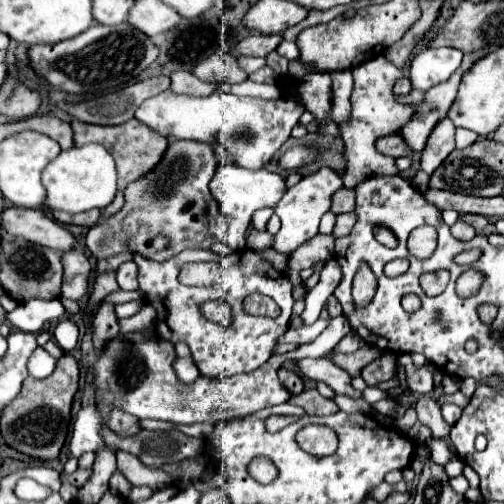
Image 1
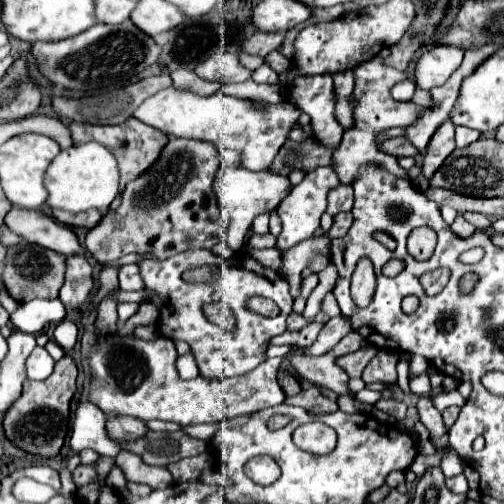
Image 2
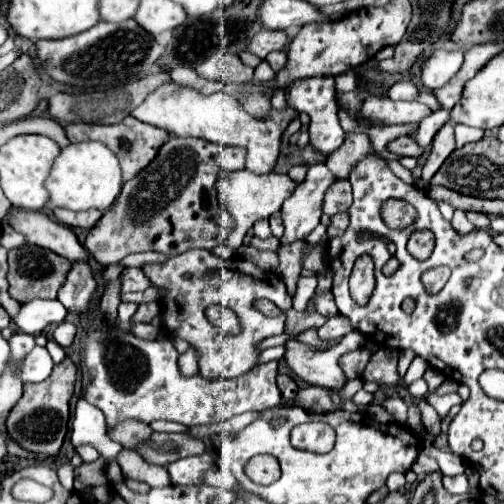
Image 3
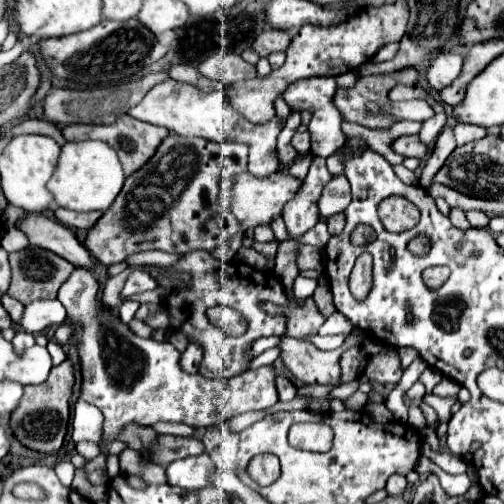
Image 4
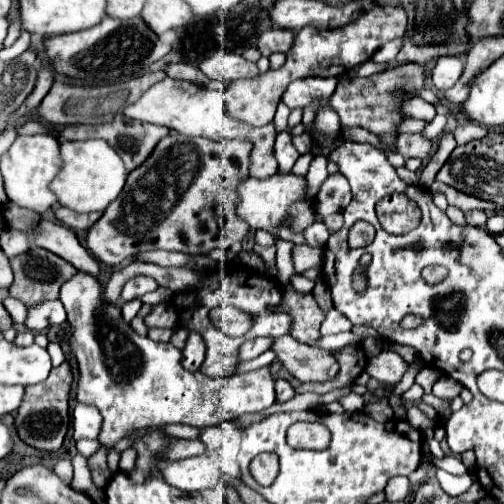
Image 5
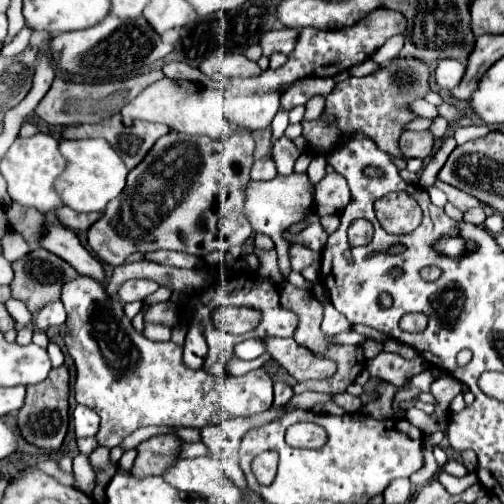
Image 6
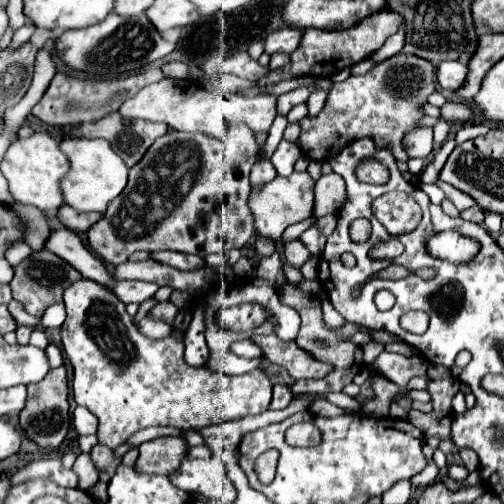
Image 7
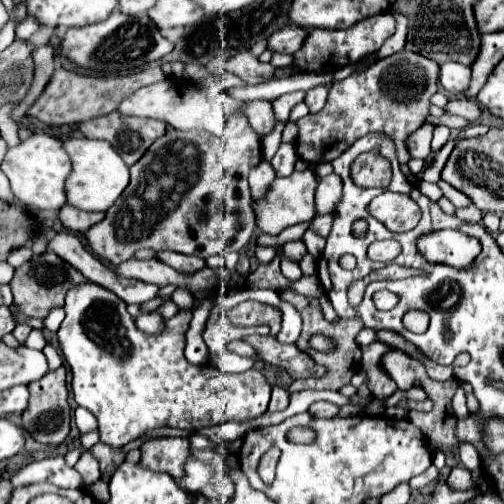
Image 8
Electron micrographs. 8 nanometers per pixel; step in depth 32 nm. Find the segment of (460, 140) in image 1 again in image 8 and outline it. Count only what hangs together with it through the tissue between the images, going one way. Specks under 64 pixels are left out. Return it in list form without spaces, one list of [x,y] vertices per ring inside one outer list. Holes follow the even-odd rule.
[[[472,124],[471,126],[466,126],[464,130],[460,130],[458,132],[458,140],[462,140],[462,138],[474,138],[474,136],[481,136],[488,132],[488,126],[484,124]]]

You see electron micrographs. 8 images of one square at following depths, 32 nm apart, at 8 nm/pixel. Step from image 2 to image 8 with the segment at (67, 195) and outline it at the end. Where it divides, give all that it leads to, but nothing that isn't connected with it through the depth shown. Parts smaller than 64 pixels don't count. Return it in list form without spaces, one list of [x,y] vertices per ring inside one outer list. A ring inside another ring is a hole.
[[[68,138],[64,140],[64,150],[72,160],[72,172],[66,180],[66,202],[84,212],[106,212],[128,186],[130,176],[124,160],[104,140]]]

